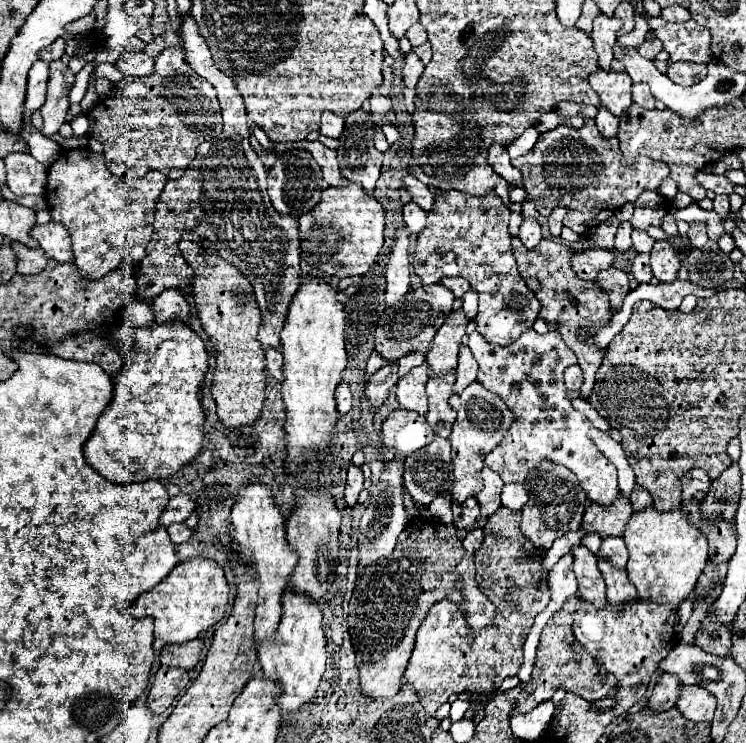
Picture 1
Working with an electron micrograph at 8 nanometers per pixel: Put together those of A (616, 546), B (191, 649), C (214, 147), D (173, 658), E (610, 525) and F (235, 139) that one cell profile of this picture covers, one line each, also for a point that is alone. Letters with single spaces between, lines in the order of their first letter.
A
B D
C F
E

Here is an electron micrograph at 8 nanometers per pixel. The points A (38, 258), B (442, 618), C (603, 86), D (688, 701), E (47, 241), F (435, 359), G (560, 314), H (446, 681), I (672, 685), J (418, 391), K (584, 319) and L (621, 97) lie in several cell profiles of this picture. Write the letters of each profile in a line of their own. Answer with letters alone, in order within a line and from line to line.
A
B H
C L
D
E
F
G K
I
J

